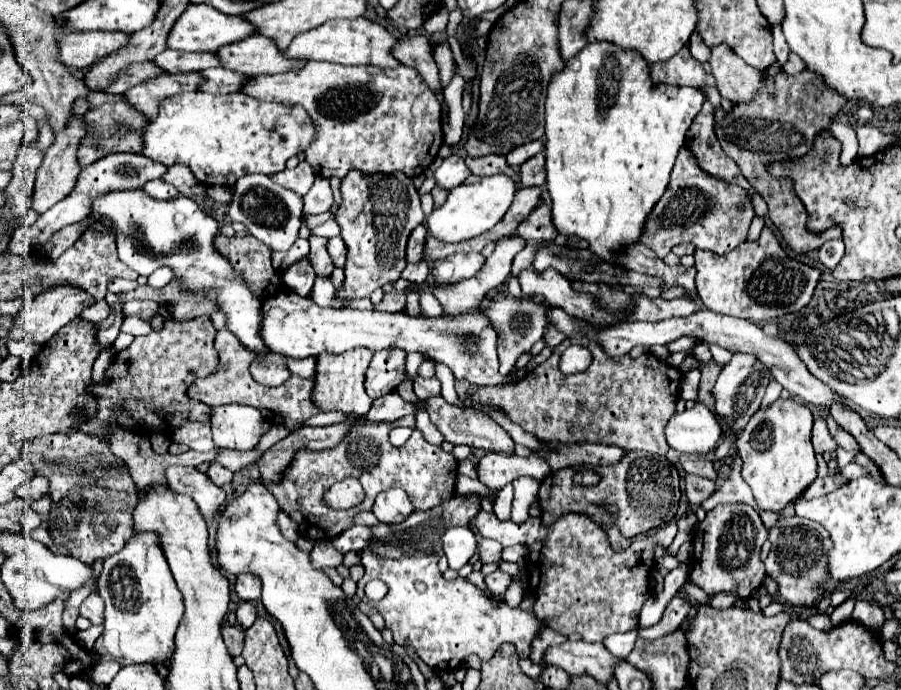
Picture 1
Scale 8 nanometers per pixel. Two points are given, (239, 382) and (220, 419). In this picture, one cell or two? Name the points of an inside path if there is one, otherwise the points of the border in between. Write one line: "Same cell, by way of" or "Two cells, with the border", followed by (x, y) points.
Two cells, with the border (211, 407), (229, 403), (255, 407), (271, 425)

